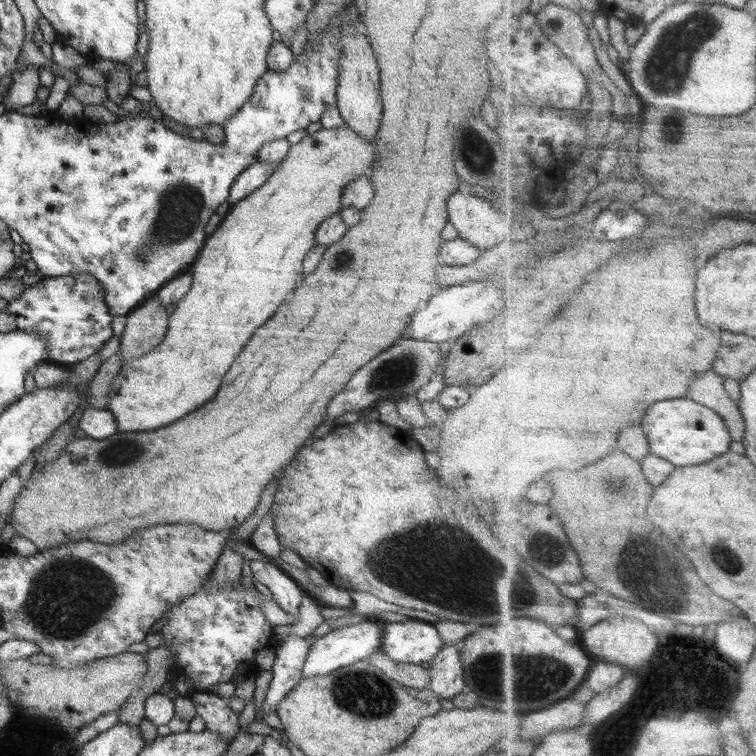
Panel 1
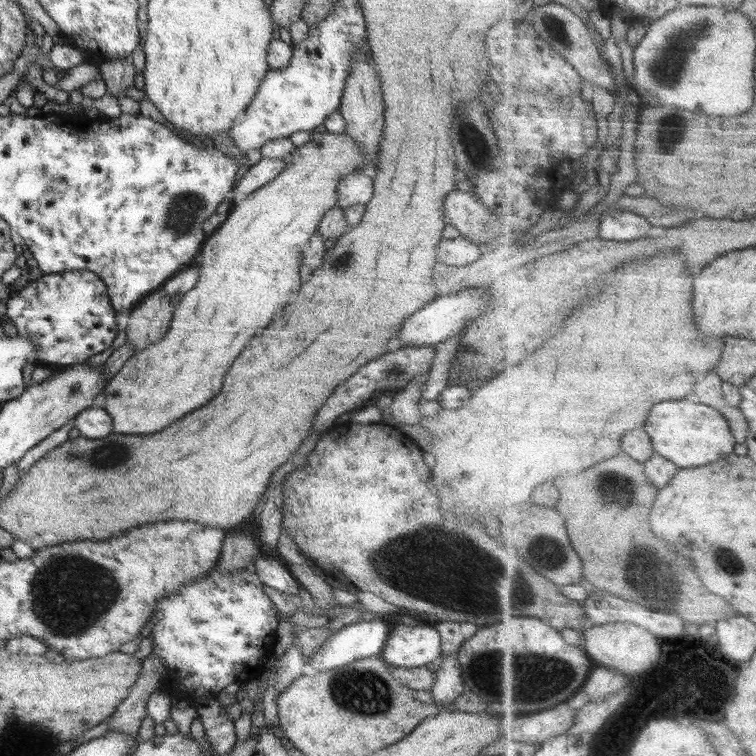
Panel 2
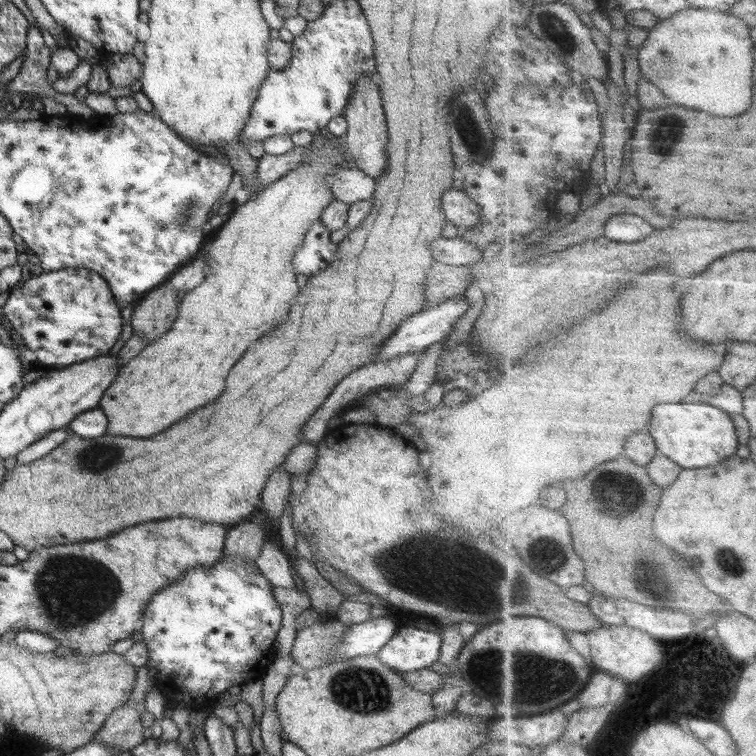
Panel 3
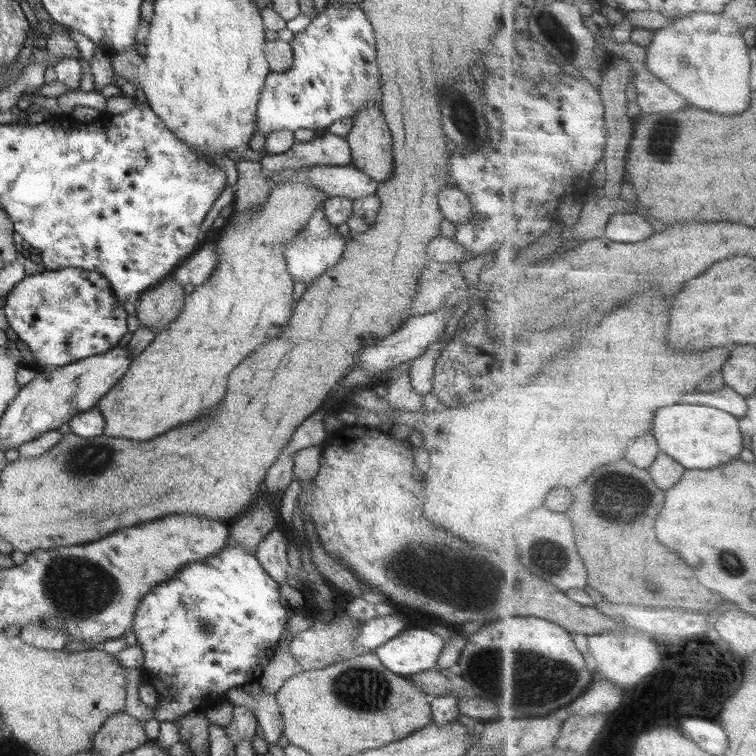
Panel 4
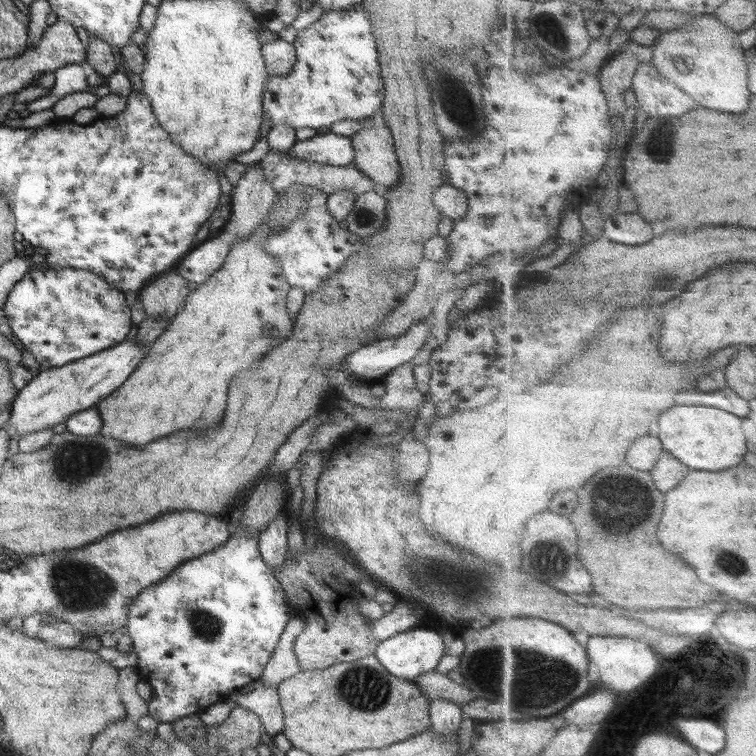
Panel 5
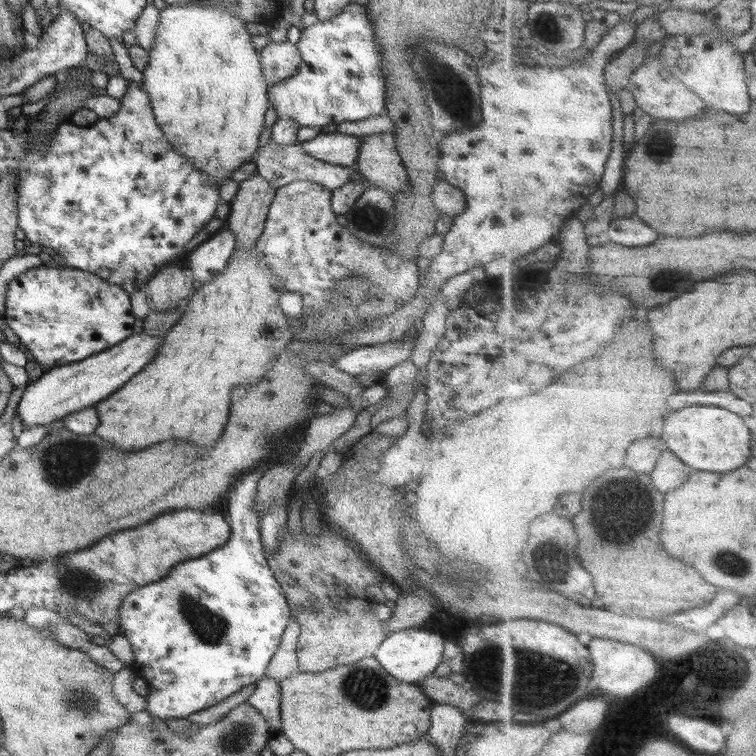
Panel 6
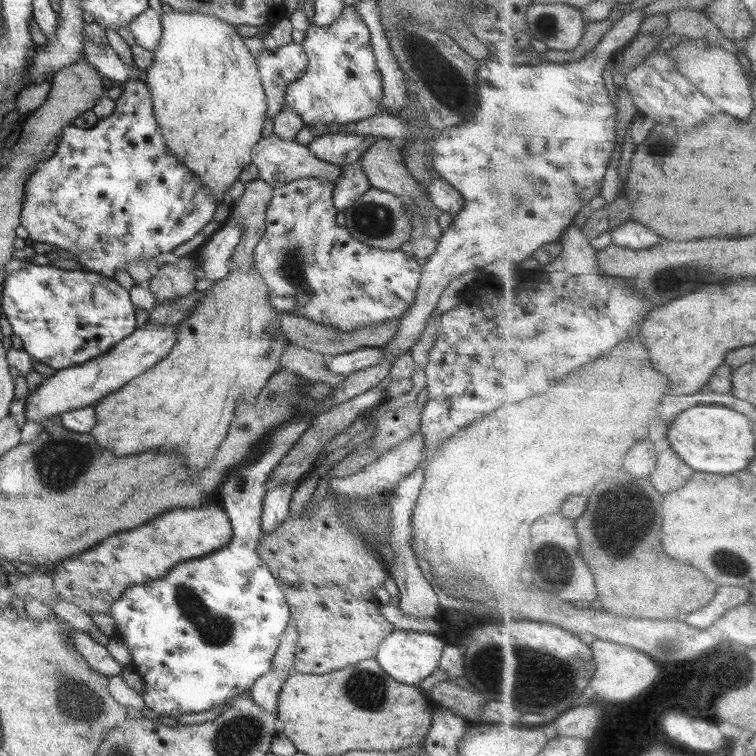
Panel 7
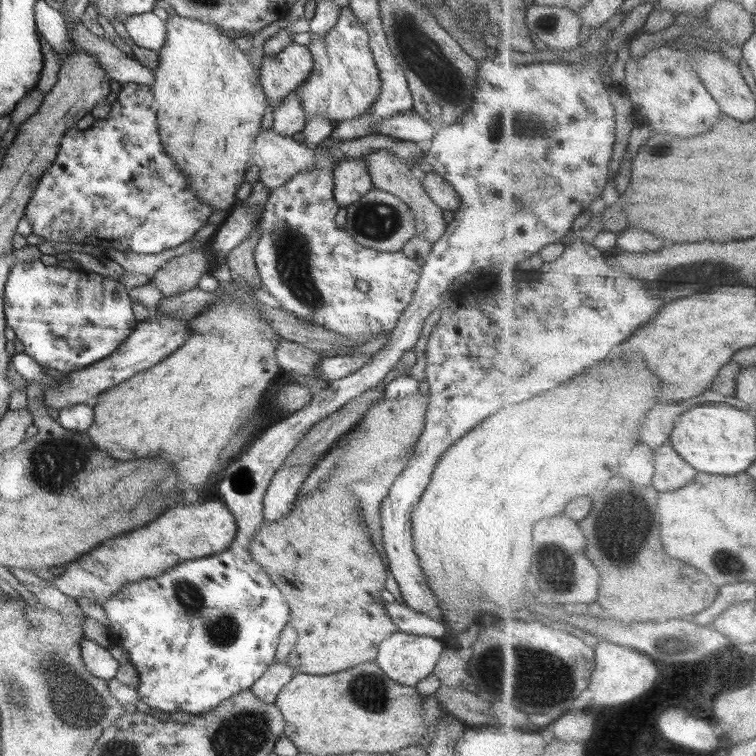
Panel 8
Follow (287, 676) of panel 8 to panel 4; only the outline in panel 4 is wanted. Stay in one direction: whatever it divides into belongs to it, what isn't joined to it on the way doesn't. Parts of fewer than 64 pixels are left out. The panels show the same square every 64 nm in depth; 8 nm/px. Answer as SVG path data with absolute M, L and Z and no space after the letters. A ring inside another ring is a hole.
M242 687L230 688L227 699L234 702L234 705L244 705L249 708L258 719L266 743L278 745L284 728L281 708L276 702L276 694L264 693L264 690L262 693L253 698Z

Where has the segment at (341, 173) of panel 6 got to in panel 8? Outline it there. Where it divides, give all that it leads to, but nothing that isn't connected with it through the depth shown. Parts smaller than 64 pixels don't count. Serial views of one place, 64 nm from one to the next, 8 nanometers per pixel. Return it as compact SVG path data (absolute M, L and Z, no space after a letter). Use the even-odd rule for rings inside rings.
M260 130L257 134L250 151L251 165L256 165L260 170L260 181L269 189L278 188L286 184L291 178L300 174L308 173L316 165L316 151L298 144L292 137L286 137L272 130Z

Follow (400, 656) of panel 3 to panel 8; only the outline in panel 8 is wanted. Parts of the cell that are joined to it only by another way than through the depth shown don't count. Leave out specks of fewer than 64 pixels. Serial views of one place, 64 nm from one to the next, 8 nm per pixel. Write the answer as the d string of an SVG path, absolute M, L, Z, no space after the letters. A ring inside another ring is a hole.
M394 632L380 644L375 661L384 671L384 675L402 686L416 687L424 678L433 675L436 663L446 645L432 636L414 636L406 632Z

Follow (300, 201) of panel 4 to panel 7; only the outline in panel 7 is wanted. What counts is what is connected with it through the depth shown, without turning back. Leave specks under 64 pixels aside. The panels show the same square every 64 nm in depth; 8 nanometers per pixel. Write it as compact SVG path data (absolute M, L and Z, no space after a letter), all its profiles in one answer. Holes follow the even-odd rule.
M255 268L233 270L224 280L202 291L191 313L177 325L176 344L169 353L93 406L97 421L90 433L97 443L116 452L116 456L140 454L160 446L178 448L192 472L202 472L222 444L232 416L236 414L238 400L248 400L248 396L256 396L256 392L264 388L268 376L278 368L280 354L288 346L288 338L282 334L279 312L268 301L271 295L274 295L271 288Z

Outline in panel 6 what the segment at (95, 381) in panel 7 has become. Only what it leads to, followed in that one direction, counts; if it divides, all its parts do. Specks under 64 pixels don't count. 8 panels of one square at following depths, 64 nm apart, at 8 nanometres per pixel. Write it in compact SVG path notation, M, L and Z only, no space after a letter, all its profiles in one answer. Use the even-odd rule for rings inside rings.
M142 332L84 360L44 370L40 378L25 386L18 402L16 415L23 429L32 426L49 427L54 420L63 420L70 414L95 407L135 377L153 359L162 341L163 336L150 336Z

